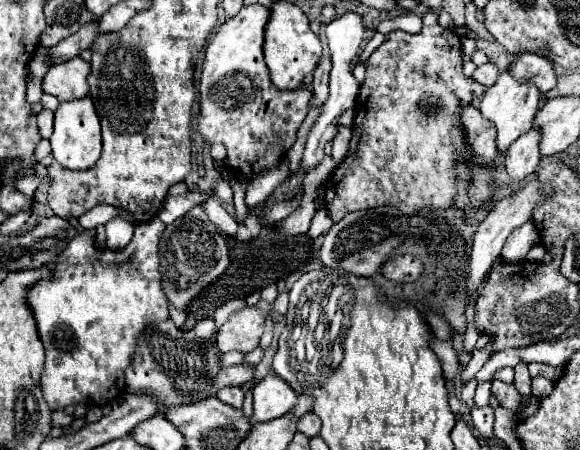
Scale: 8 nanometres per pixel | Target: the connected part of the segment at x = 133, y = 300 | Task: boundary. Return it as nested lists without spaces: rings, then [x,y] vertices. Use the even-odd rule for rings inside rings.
[[[152,219],[134,229],[130,245],[122,251],[96,249],[94,235],[96,229],[78,233],[68,247],[56,257],[52,277],[48,281],[38,281],[28,289],[26,301],[34,315],[38,337],[46,351],[44,369],[40,375],[40,387],[50,403],[50,409],[74,407],[78,401],[108,401],[112,403],[126,391],[124,371],[136,349],[136,339],[146,323],[168,319],[168,299],[160,285],[160,261],[158,243],[166,225],[160,219]]]

